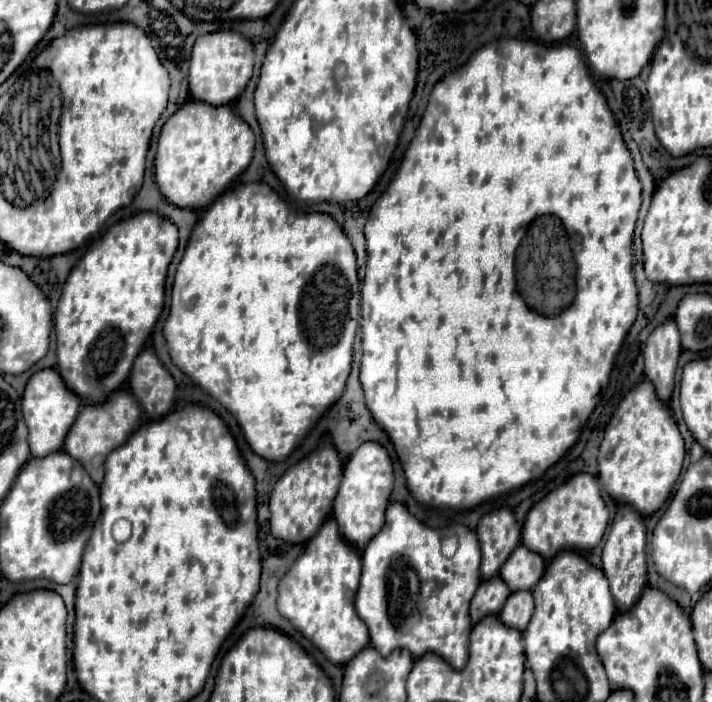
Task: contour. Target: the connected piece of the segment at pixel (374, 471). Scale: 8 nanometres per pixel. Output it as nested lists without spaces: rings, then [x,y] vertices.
[[[362,443],[344,467],[344,477],[334,499],[334,519],[342,531],[342,537],[356,549],[364,551],[366,543],[378,535],[384,523],[384,511],[390,503],[394,487],[394,471],[388,451],[380,443]]]

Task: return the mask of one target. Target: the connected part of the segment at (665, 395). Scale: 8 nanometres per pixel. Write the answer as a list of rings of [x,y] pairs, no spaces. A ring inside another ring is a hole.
[[[674,319],[662,321],[646,341],[644,375],[654,383],[656,393],[664,403],[668,403],[674,389],[674,375],[680,351],[682,345]]]

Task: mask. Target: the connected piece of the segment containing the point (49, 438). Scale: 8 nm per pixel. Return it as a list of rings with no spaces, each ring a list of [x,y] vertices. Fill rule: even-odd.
[[[40,369],[28,379],[22,395],[22,415],[28,427],[30,453],[34,457],[44,457],[48,453],[62,449],[64,437],[72,427],[80,405],[82,405],[82,399],[78,399],[78,395],[74,395],[66,387],[66,383],[62,383],[62,377],[58,375],[56,369]]]

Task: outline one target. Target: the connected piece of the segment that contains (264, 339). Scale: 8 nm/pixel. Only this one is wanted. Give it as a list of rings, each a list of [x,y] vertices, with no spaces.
[[[252,181],[238,189],[224,191],[202,213],[200,221],[196,223],[188,239],[184,257],[178,263],[178,269],[174,273],[172,307],[170,307],[170,317],[164,325],[164,337],[170,347],[170,355],[174,363],[238,419],[252,451],[268,461],[286,459],[290,451],[298,447],[298,443],[304,439],[304,435],[316,425],[316,419],[320,419],[320,415],[342,395],[344,383],[352,367],[352,345],[360,323],[360,281],[358,281],[358,267],[356,267],[352,241],[348,239],[348,235],[332,215],[316,213],[302,219],[292,219],[288,211],[290,211],[288,205],[264,181]]]

